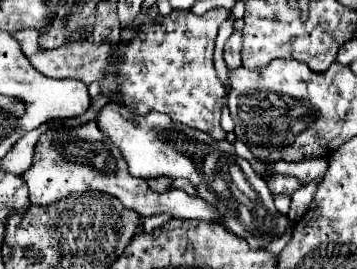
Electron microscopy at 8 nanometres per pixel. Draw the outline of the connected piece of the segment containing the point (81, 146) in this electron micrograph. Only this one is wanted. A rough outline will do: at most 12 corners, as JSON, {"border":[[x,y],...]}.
{"border":[[95,121],[47,129],[33,203],[101,191],[141,217],[221,223],[201,197],[153,193]]}

